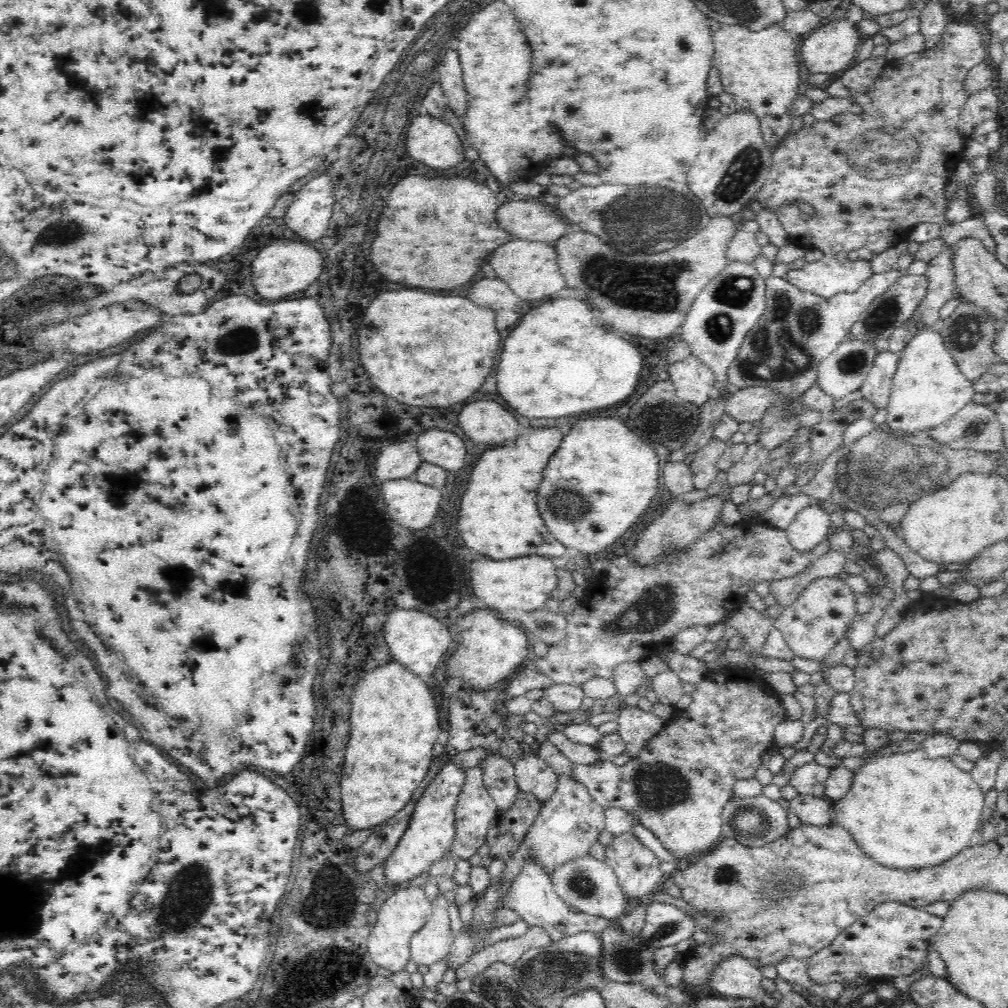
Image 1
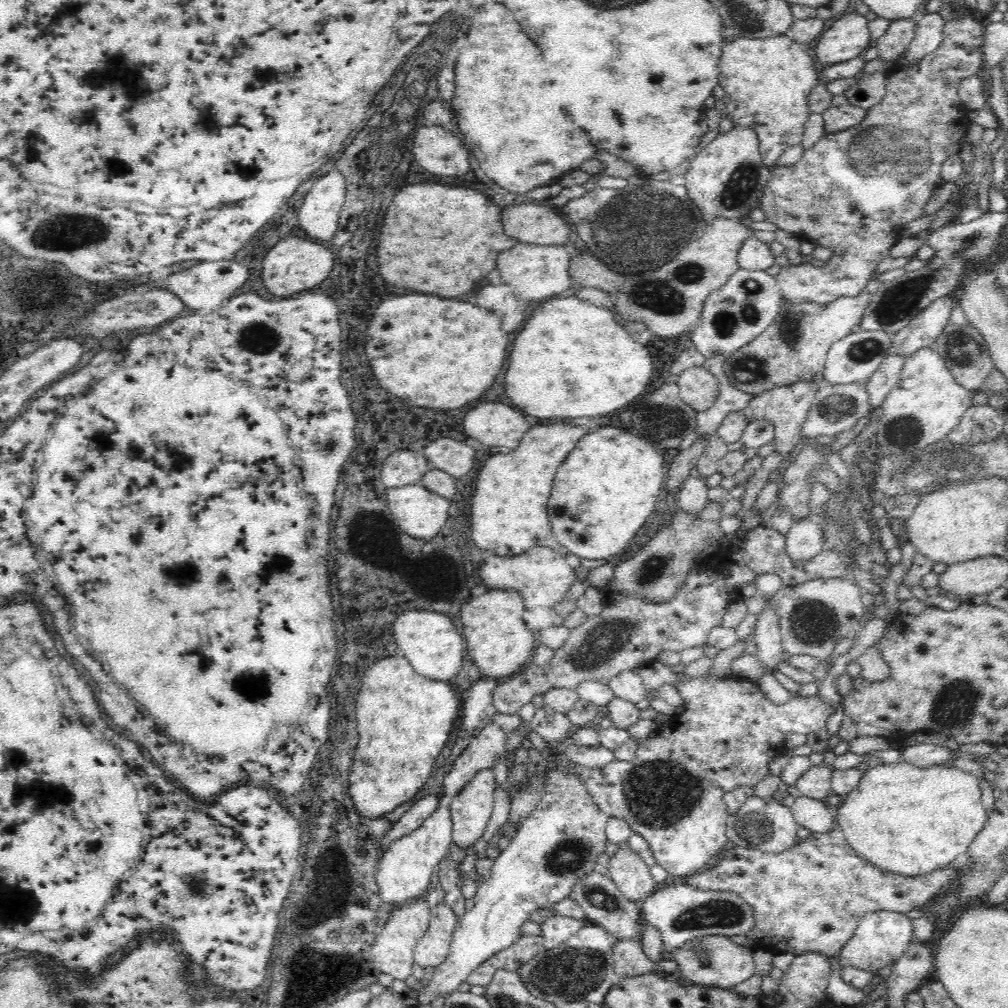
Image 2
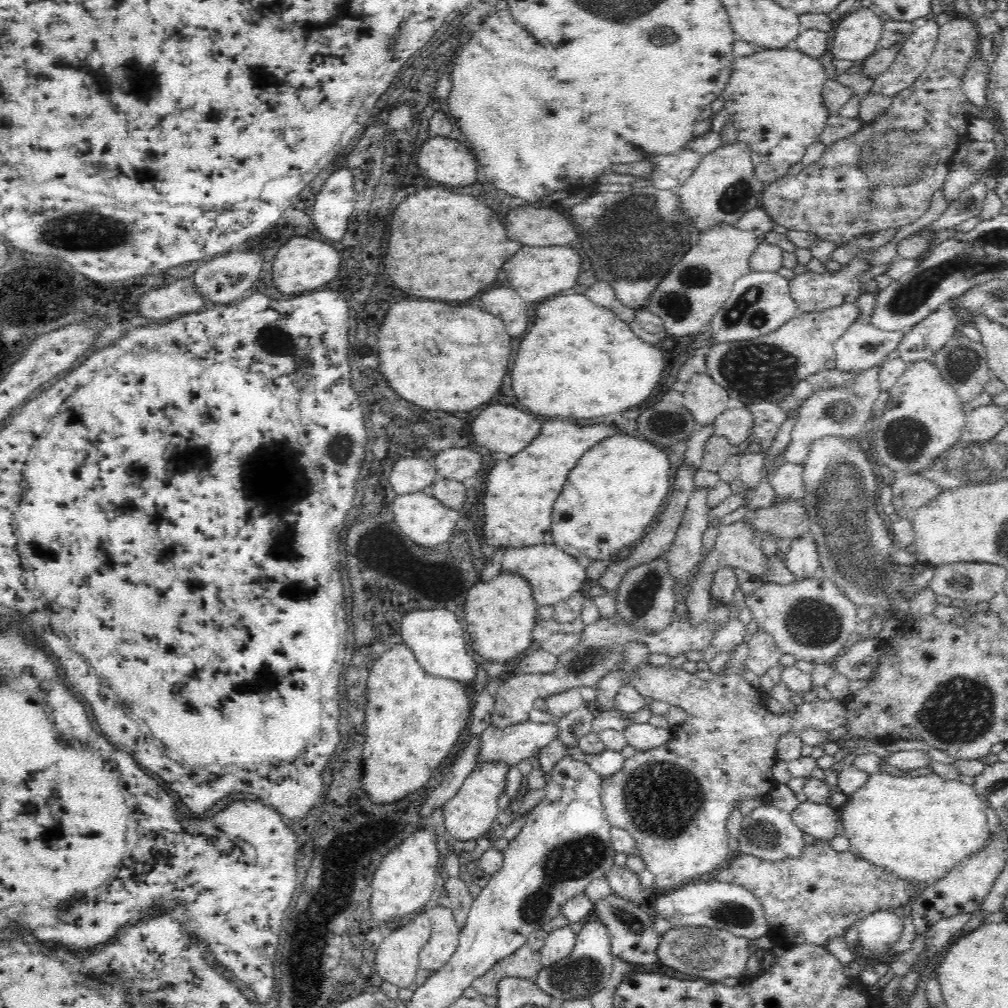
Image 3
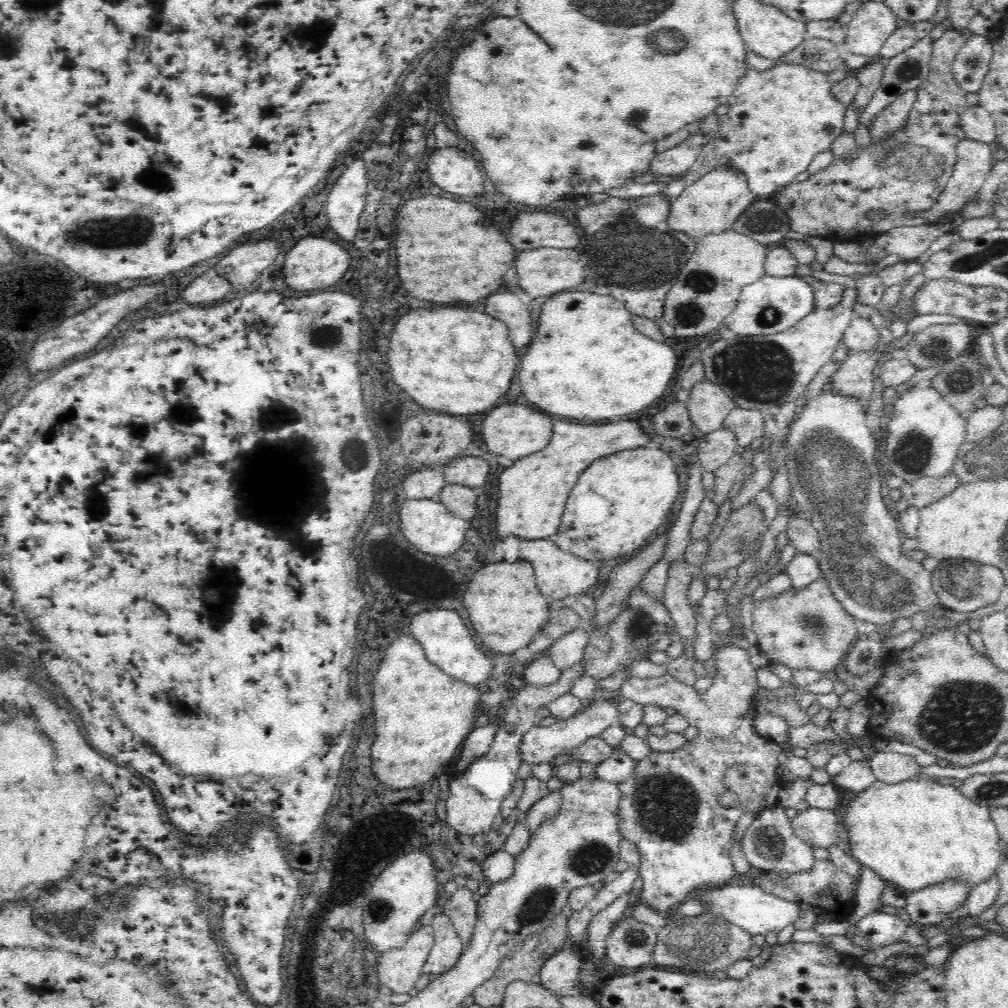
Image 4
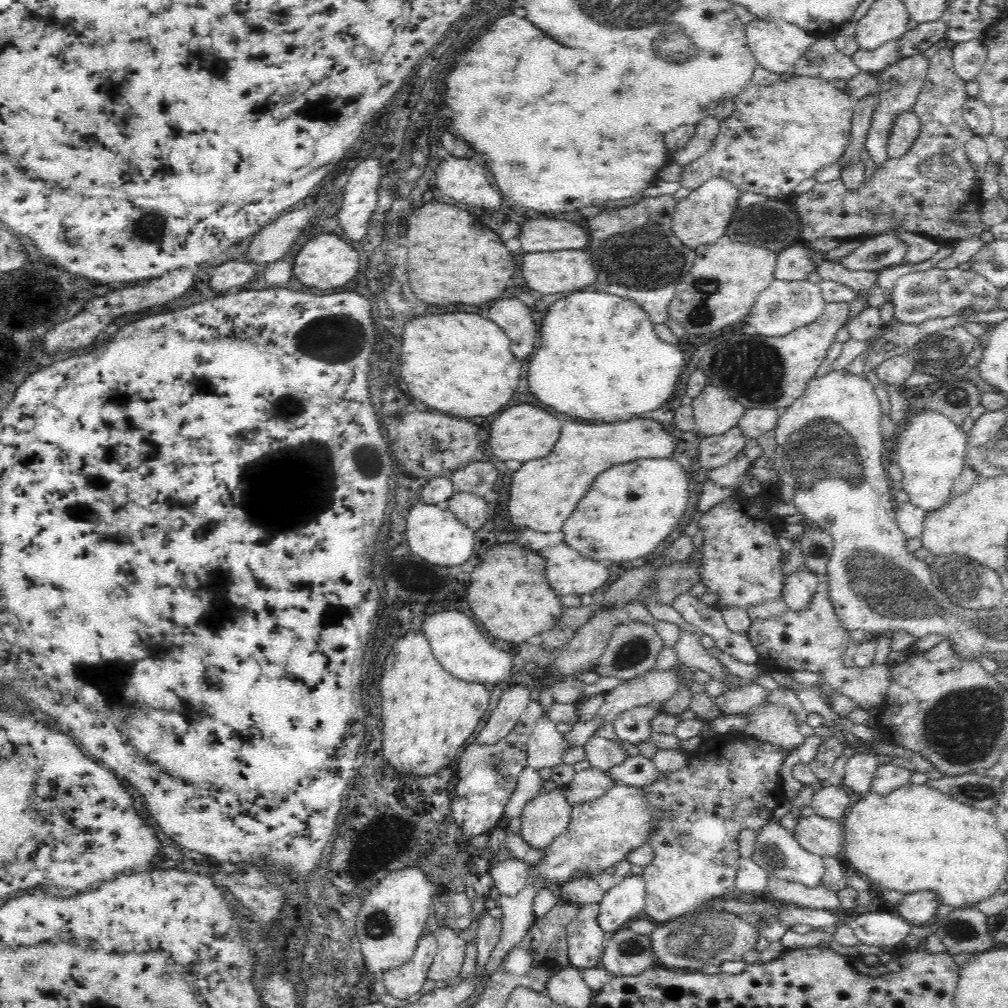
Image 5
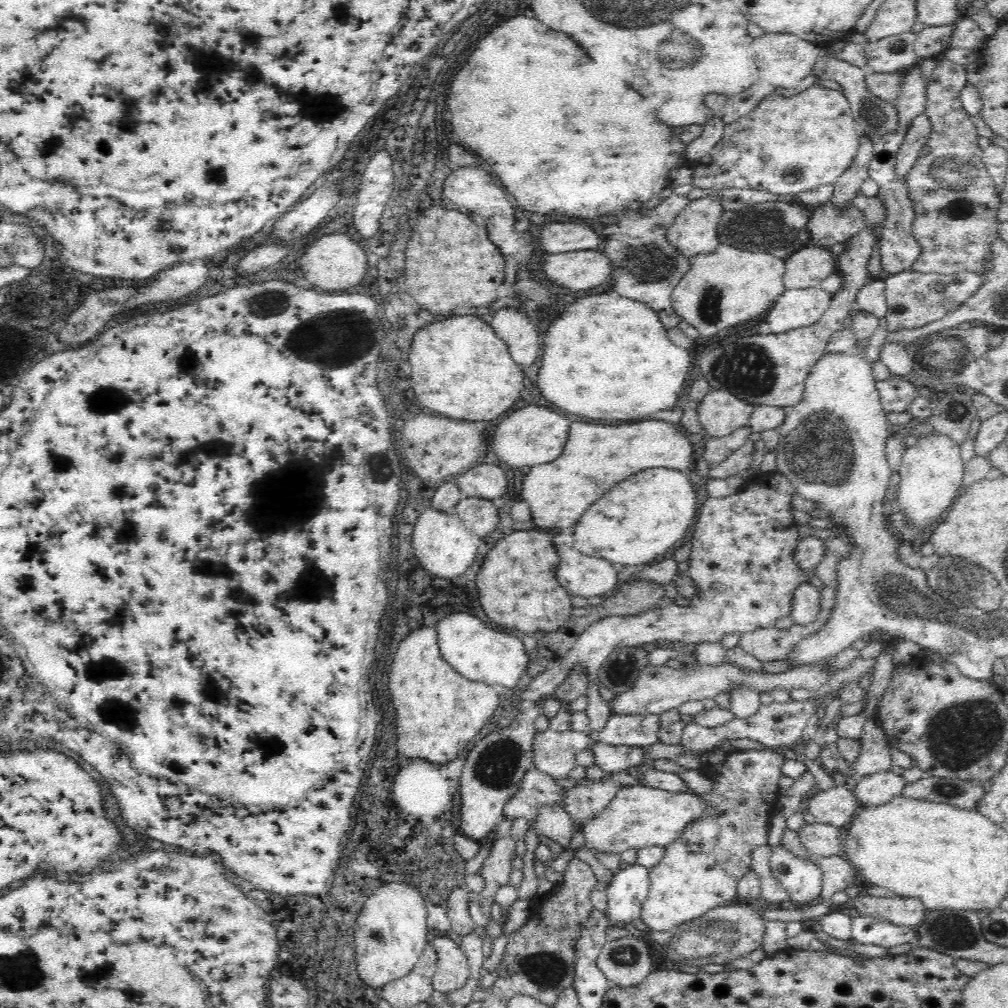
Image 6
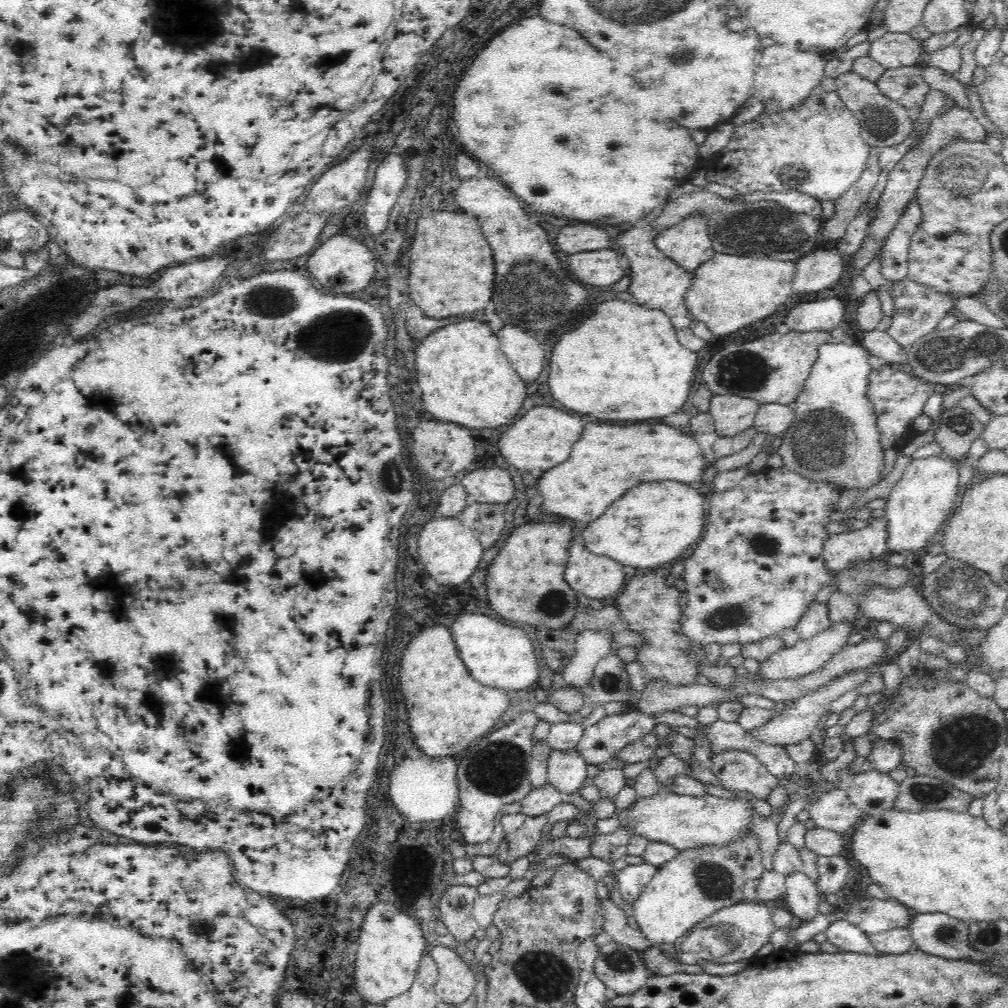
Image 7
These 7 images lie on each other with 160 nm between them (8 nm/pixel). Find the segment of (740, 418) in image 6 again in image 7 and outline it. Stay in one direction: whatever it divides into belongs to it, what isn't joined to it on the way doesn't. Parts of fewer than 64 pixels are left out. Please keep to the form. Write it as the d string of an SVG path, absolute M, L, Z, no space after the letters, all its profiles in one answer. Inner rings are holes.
M714 394L710 402L712 422L720 437L730 437L754 427L755 416L761 404L753 398L737 394Z

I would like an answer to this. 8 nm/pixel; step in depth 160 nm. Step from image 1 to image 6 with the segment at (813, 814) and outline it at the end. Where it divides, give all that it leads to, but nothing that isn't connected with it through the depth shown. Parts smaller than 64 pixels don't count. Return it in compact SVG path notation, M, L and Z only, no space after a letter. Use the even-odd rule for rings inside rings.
M806 823L799 831L799 838L812 858L843 855L844 843L840 841L840 830L830 824Z

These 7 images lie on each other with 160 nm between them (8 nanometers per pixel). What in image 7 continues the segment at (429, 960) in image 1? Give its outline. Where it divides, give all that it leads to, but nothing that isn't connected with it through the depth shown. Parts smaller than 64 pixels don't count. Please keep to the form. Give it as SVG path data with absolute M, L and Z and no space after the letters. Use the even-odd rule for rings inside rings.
M433 946L429 952L437 964L439 974L435 984L435 994L441 1002L450 1004L464 1004L468 998L472 997L475 991L474 973L468 967L469 963L456 951L447 946Z

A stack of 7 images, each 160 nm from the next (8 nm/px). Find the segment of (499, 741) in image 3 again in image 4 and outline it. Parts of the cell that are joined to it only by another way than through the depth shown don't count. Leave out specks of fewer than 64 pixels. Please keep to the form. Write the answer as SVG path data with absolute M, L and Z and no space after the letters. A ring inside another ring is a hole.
M598 700L591 704L588 708L568 718L568 720L557 721L553 726L535 727L527 734L524 734L524 739L520 744L520 752L522 761L536 765L544 762L551 763L560 755L570 755L576 752L578 746L584 744L590 738L600 737L600 734L607 730L610 726L617 724L619 721L619 702L614 700Z

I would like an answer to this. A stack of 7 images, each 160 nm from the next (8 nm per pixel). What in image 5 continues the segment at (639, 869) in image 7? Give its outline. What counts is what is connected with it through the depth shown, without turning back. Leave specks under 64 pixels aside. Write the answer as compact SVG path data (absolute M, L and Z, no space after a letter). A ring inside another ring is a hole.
M628 873L617 879L599 902L598 924L609 935L644 916L646 881L643 875Z

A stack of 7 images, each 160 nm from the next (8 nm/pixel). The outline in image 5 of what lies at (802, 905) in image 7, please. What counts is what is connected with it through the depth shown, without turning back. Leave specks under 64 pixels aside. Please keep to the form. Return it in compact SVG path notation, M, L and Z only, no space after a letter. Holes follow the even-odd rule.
M772 819L757 834L755 853L750 858L751 862L759 864L770 876L788 880L788 882L800 882L804 886L812 888L822 885L824 878L824 860L817 854L805 850L795 838L793 832L786 830L779 821Z

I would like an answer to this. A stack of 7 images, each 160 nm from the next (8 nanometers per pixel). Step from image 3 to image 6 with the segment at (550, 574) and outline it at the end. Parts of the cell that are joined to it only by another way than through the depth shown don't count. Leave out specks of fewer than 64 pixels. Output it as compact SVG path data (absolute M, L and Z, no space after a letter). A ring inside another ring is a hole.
M566 544L556 546L560 555L556 580L574 596L605 597L619 586L618 572L604 558L582 554Z

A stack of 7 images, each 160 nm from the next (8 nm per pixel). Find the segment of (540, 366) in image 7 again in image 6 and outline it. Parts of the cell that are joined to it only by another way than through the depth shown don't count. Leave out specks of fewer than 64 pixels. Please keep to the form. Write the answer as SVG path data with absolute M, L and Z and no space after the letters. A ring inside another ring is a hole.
M498 310L491 321L498 338L508 344L508 350L518 366L530 366L538 358L538 328L516 310Z

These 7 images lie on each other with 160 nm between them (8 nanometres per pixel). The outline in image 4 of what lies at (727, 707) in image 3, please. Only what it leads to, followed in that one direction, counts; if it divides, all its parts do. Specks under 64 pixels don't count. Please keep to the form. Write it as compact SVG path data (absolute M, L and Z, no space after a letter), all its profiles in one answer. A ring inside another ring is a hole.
M726 645L723 649L718 649L715 652L715 674L713 676L712 686L706 693L698 693L694 686L687 686L678 679L672 677L669 673L660 677L650 677L647 679L639 679L638 677L625 678L623 686L620 689L622 699L629 699L643 706L655 705L658 707L670 707L675 709L680 715L690 720L690 725L694 726L699 734L697 738L692 741L688 741L686 745L674 752L655 752L646 759L638 761L636 773L626 782L620 782L620 806L618 806L618 826L619 832L624 839L630 840L636 844L637 850L640 852L640 864L639 864L639 876L643 880L643 889L641 890L640 897L637 903L646 904L651 906L652 910L656 912L670 916L672 911L679 904L682 904L686 900L688 894L698 889L706 888L718 888L729 884L731 878L735 875L735 868L733 867L733 860L730 856L730 850L733 846L733 833L735 832L736 823L740 820L740 817L744 812L753 812L758 814L762 810L768 808L774 808L779 804L779 792L783 788L783 781L780 778L777 770L779 770L778 756L782 751L780 745L775 741L763 738L756 732L753 725L754 719L750 719L748 716L748 710L752 710L753 704L756 702L755 696L758 691L759 683L757 682L756 668L750 661L749 652L744 648L736 647L735 645Z

